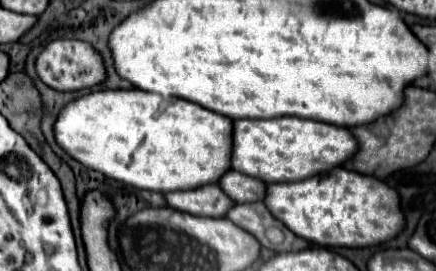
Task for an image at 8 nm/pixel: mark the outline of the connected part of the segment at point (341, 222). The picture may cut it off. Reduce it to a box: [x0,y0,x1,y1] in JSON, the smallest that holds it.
[265,167,405,247]

